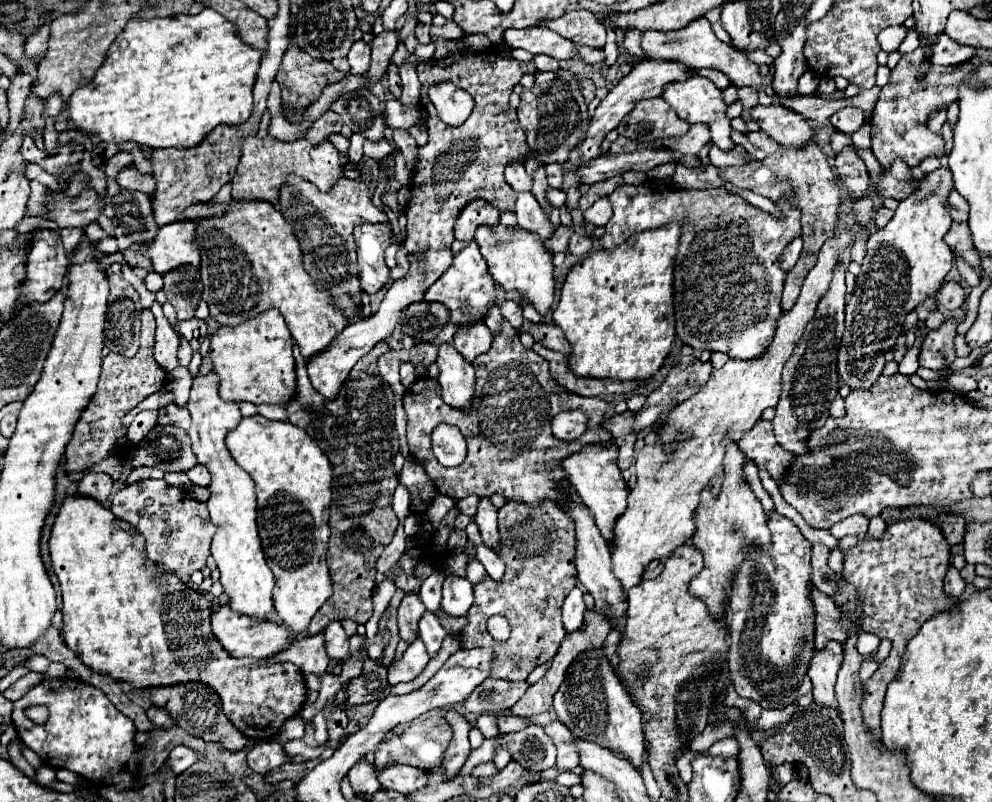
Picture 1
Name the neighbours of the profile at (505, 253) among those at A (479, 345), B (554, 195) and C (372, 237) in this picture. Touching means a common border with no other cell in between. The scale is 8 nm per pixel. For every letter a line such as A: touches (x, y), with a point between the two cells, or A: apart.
A: apart
B: apart
C: apart

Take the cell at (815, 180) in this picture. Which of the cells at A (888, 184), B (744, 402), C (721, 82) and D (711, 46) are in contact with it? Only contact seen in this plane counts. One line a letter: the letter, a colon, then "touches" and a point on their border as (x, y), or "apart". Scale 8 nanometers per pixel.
A: apart
B: touches (811, 269)
C: apart
D: apart

